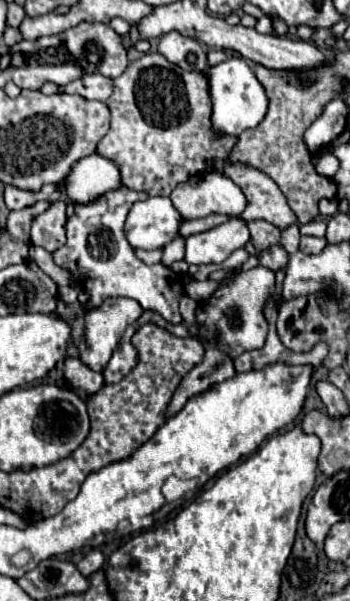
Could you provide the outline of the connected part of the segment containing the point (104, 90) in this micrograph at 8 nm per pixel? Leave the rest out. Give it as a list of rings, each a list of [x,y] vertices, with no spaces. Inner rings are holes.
[[[93,73],[93,75],[83,75],[67,85],[63,85],[63,93],[77,93],[85,99],[97,99],[97,101],[107,101],[111,97],[111,85],[113,81]]]

